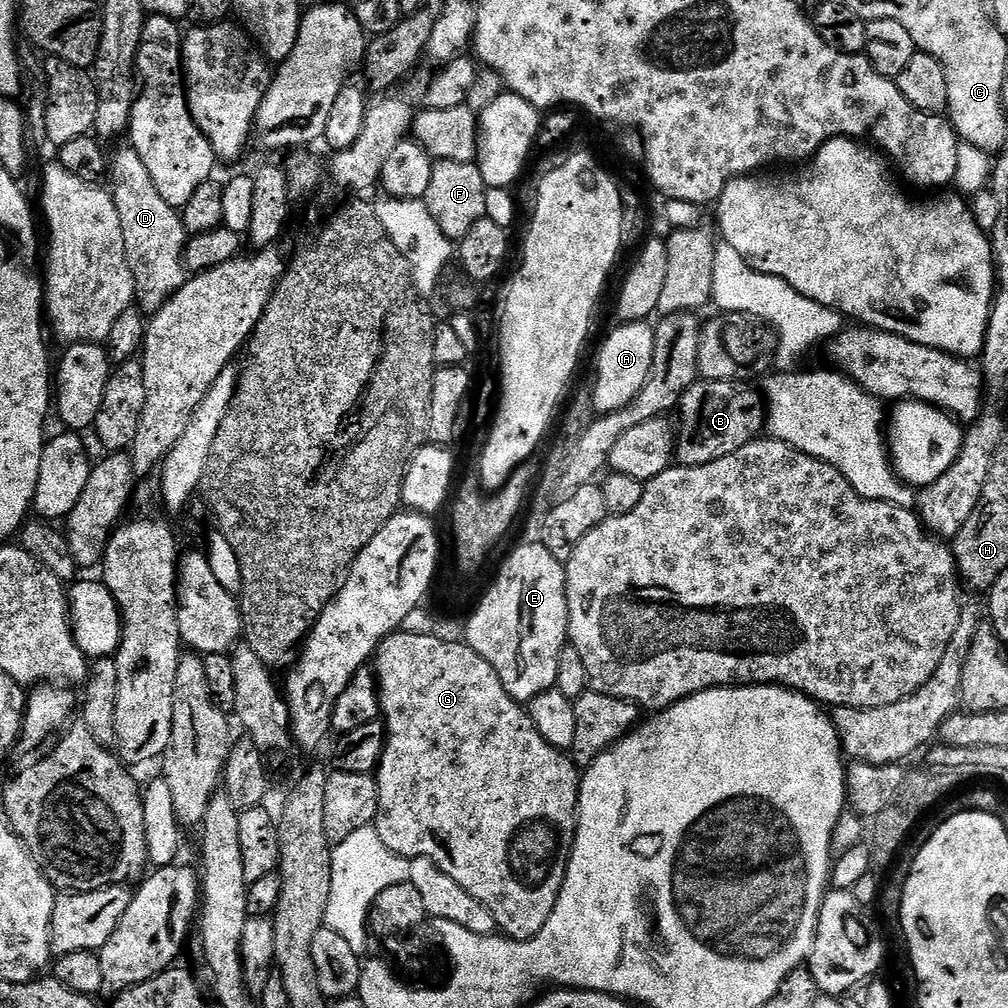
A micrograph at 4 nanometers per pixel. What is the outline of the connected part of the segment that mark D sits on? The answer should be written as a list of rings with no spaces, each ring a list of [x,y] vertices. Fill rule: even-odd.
[[[130,146],[117,152],[110,162],[110,180],[115,208],[122,221],[124,253],[135,280],[137,305],[146,314],[155,314],[188,279],[184,248],[188,235],[176,209],[159,194],[150,170]]]

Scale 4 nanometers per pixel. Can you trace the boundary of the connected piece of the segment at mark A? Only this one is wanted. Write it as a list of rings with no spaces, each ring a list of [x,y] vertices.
[[[630,320],[617,323],[617,328],[604,340],[600,348],[600,357],[596,360],[596,384],[591,385],[592,401],[597,413],[617,412],[634,400],[640,388],[646,386],[646,378],[650,374],[650,366],[654,362],[654,338],[656,337],[655,327],[643,320]]]

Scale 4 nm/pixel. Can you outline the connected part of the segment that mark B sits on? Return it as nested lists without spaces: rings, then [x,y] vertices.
[[[697,379],[680,399],[674,460],[681,468],[706,466],[734,450],[742,450],[766,428],[766,400],[759,387],[742,380]]]

